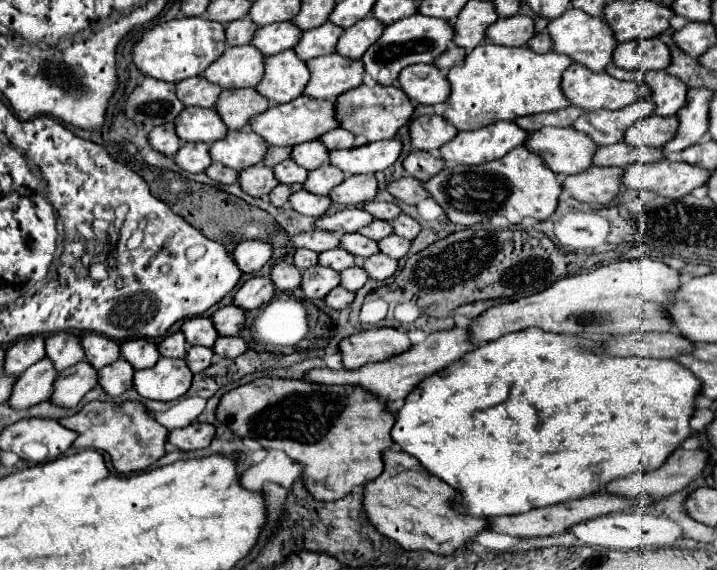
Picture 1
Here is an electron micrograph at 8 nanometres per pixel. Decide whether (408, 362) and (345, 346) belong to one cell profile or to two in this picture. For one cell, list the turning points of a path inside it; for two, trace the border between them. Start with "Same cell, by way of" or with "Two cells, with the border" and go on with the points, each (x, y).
Two cells, with the border (344, 368), (356, 370), (364, 368), (364, 365), (379, 364), (380, 361), (391, 360), (392, 357), (408, 352), (413, 345)

